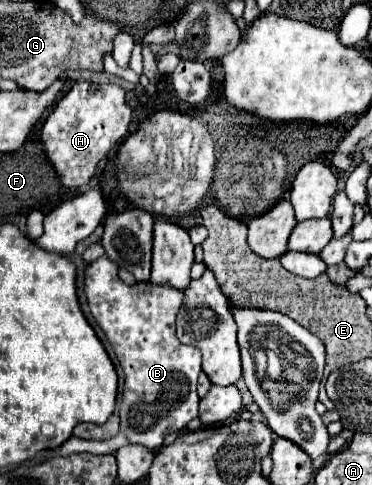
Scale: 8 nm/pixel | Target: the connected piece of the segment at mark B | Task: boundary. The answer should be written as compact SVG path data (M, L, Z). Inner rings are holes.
M101 256L99 260L91 262L85 268L83 290L87 296L89 312L95 318L95 322L99 324L99 328L105 332L109 344L115 350L115 356L117 356L121 368L123 368L123 374L125 374L123 400L121 400L121 408L119 408L121 430L117 436L111 436L101 442L85 442L85 440L71 436L63 446L45 450L45 452L37 454L33 460L29 458L27 462L23 462L23 466L35 466L53 456L69 456L69 454L83 454L83 452L115 454L115 450L119 450L121 446L127 446L127 444L141 444L149 450L157 450L157 448L161 448L167 434L183 430L189 420L197 418L197 406L199 406L197 378L201 374L201 352L195 346L183 346L175 336L175 316L181 308L183 292L173 290L171 286L157 286L153 282L137 282L137 284L129 286L119 280L117 266L107 256Z

